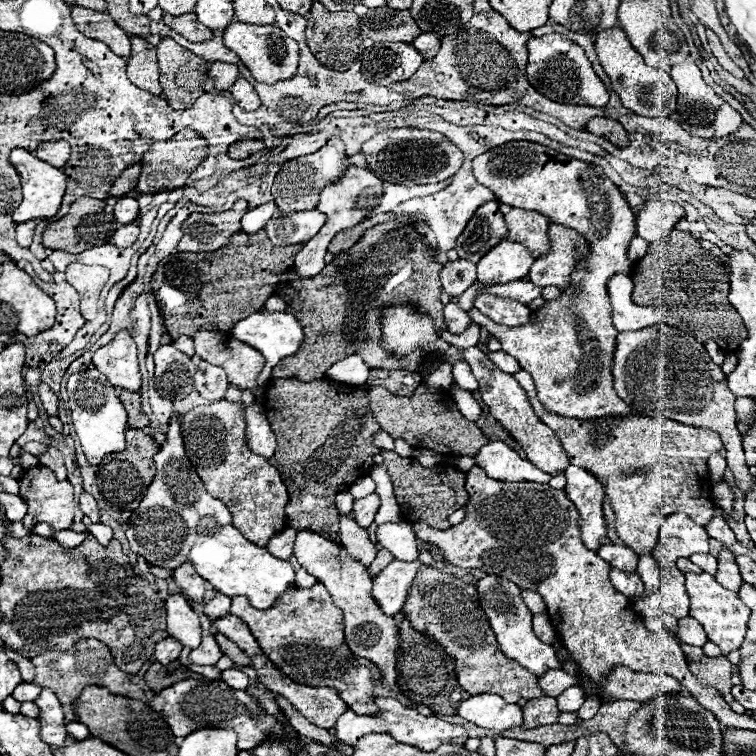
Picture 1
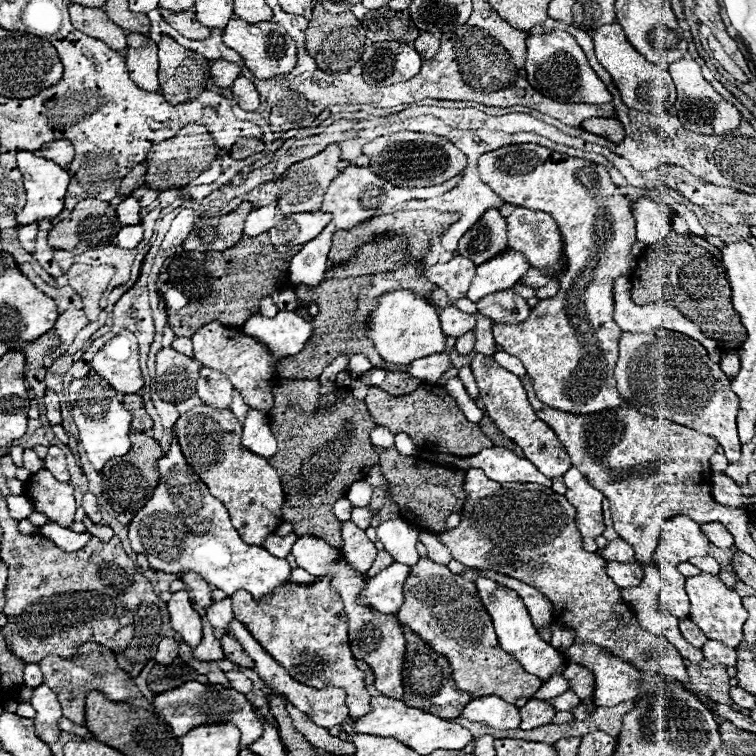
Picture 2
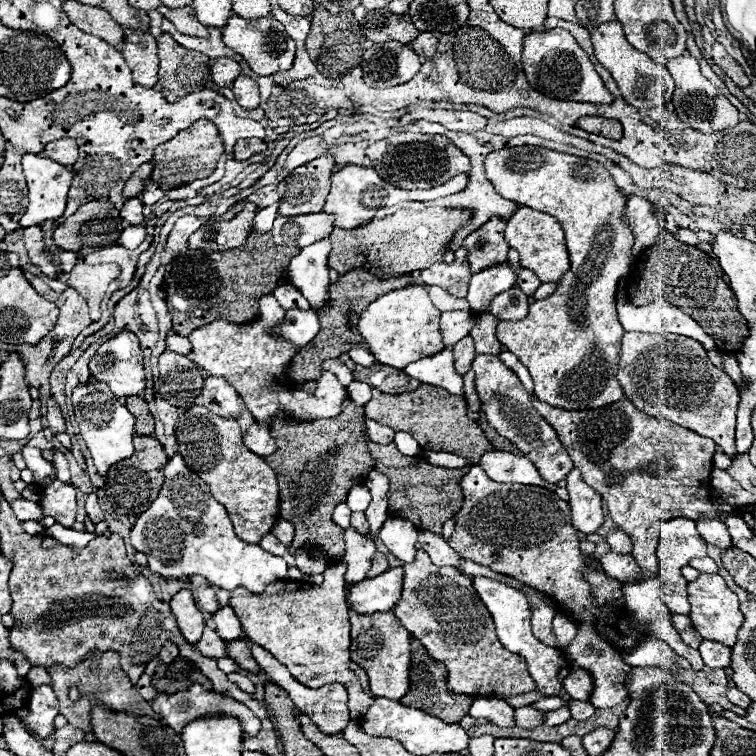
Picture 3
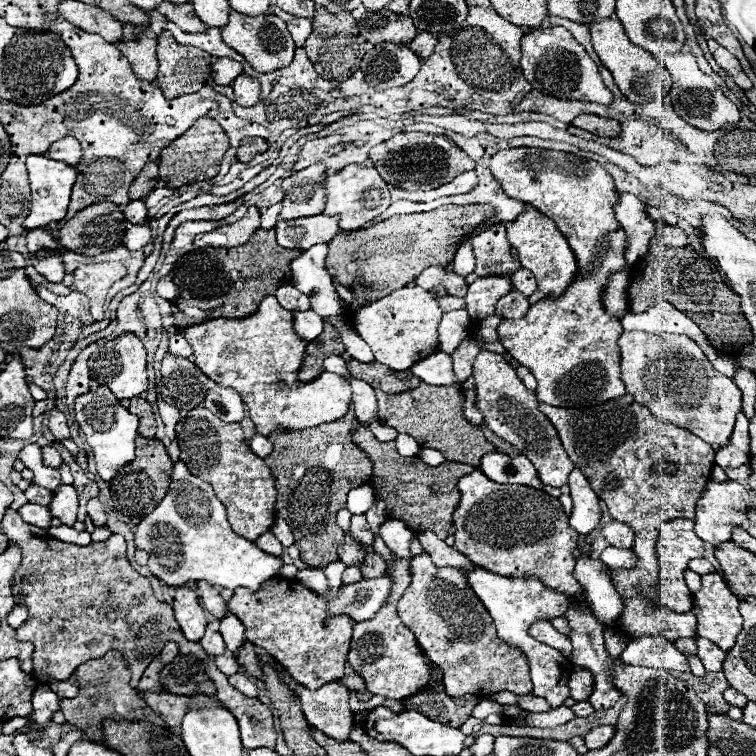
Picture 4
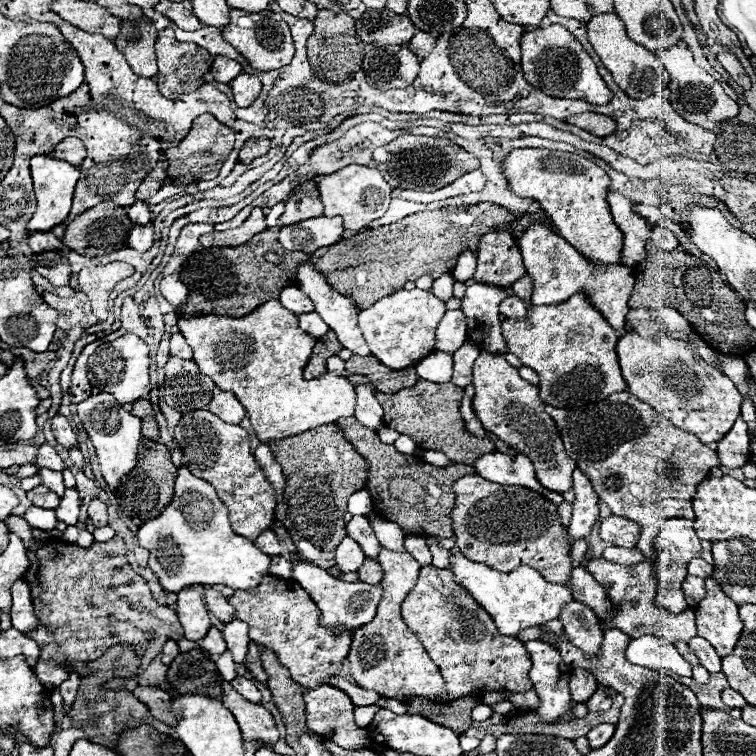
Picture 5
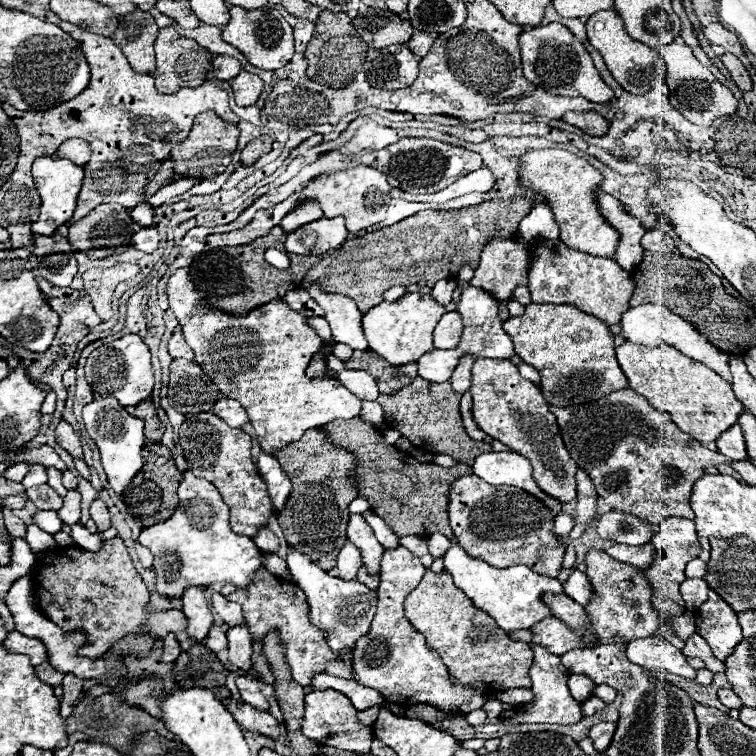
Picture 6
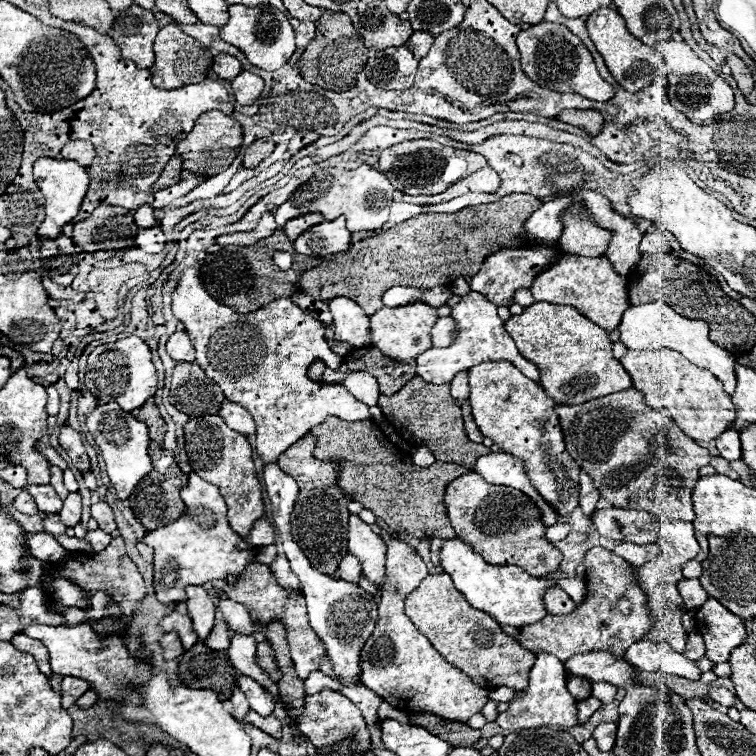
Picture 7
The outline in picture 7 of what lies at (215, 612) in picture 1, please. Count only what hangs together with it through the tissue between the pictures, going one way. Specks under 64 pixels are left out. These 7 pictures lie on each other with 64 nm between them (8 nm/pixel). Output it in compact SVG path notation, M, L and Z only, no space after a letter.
M236 634L232 638L232 644L228 648L228 656L232 666L242 674L242 676L252 676L252 680L256 680L260 686L264 686L272 696L280 698L280 690L278 690L278 682L274 682L258 664L256 664L256 640L254 636L242 636Z

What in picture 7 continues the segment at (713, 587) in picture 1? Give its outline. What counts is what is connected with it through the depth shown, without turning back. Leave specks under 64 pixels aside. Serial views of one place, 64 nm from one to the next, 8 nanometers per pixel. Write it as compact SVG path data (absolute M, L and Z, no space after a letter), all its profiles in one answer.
M708 598L706 604L700 606L700 610L696 612L696 632L702 634L704 642L706 642L706 658L712 662L726 662L730 658L730 652L742 644L746 644L746 628L744 628L744 620L734 616L730 610L726 610L718 600Z

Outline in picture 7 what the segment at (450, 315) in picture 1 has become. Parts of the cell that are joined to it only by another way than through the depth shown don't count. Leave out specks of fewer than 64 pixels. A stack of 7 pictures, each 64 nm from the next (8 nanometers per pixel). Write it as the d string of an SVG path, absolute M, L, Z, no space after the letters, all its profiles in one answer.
M450 316L446 318L438 318L436 324L432 326L432 332L430 332L430 338L432 338L432 344L434 346L450 346L456 338L456 324Z

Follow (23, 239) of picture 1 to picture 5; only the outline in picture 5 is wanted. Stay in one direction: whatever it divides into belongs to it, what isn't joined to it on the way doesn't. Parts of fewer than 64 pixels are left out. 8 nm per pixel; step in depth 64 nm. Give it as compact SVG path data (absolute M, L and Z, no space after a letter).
M34 232L30 238L28 238L28 244L30 248L40 254L40 252L50 252L50 250L62 250L64 244L60 238L56 238L52 232Z

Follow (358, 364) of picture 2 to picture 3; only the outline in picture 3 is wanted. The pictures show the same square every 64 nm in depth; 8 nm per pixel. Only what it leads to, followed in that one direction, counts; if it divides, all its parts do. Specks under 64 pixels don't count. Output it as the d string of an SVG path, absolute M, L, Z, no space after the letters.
M354 342L354 346L348 350L348 354L350 354L350 360L354 362L354 364L360 364L360 366L366 366L366 368L370 368L372 364L374 364L374 356L368 352L368 348L364 348L362 344L356 344Z

